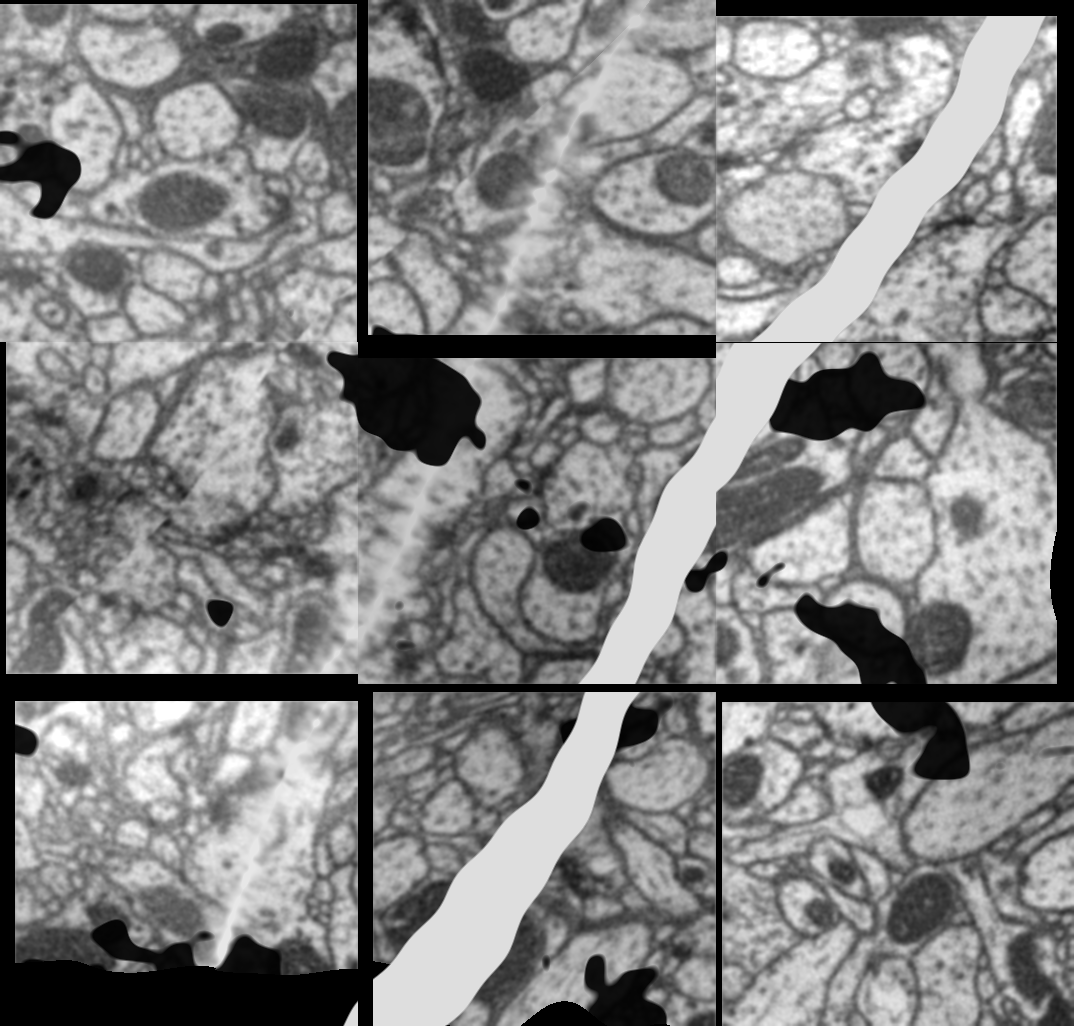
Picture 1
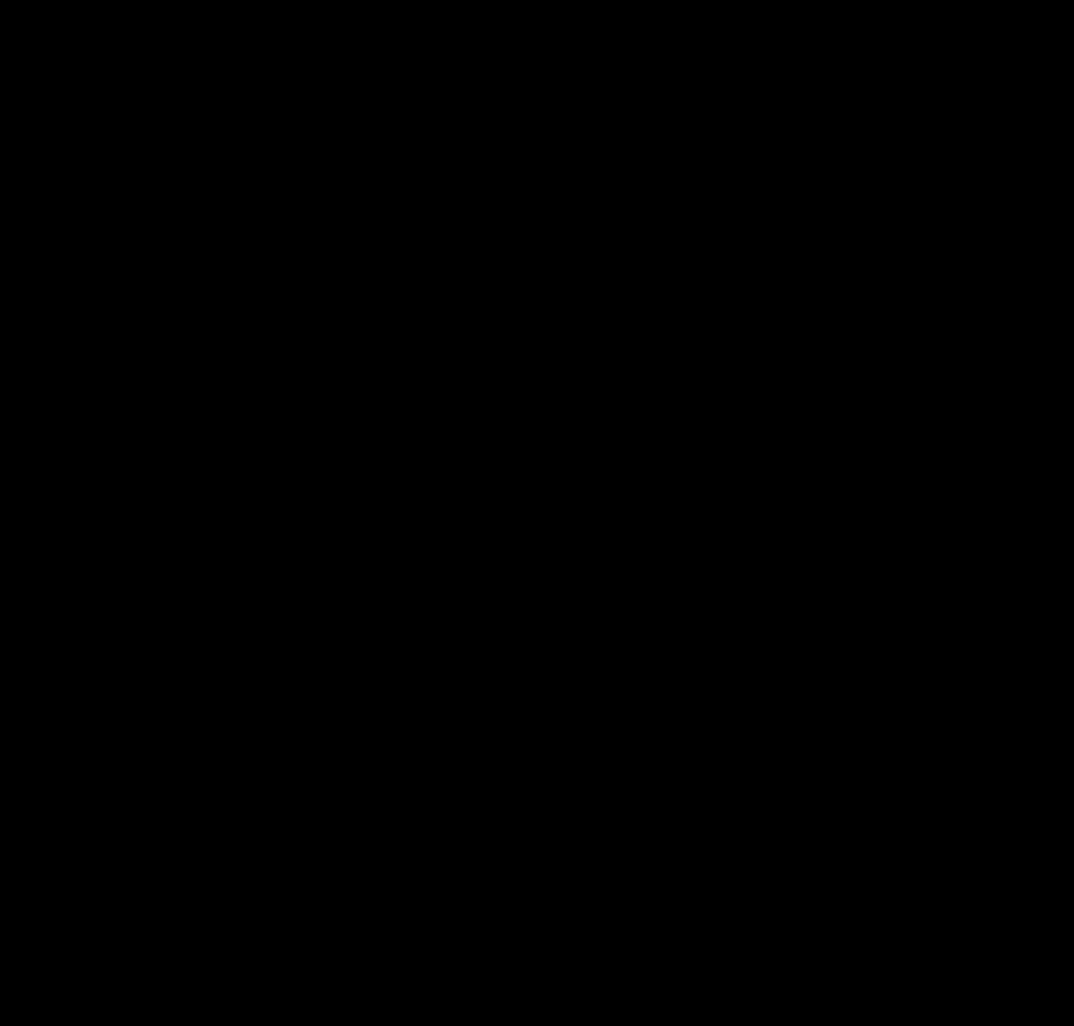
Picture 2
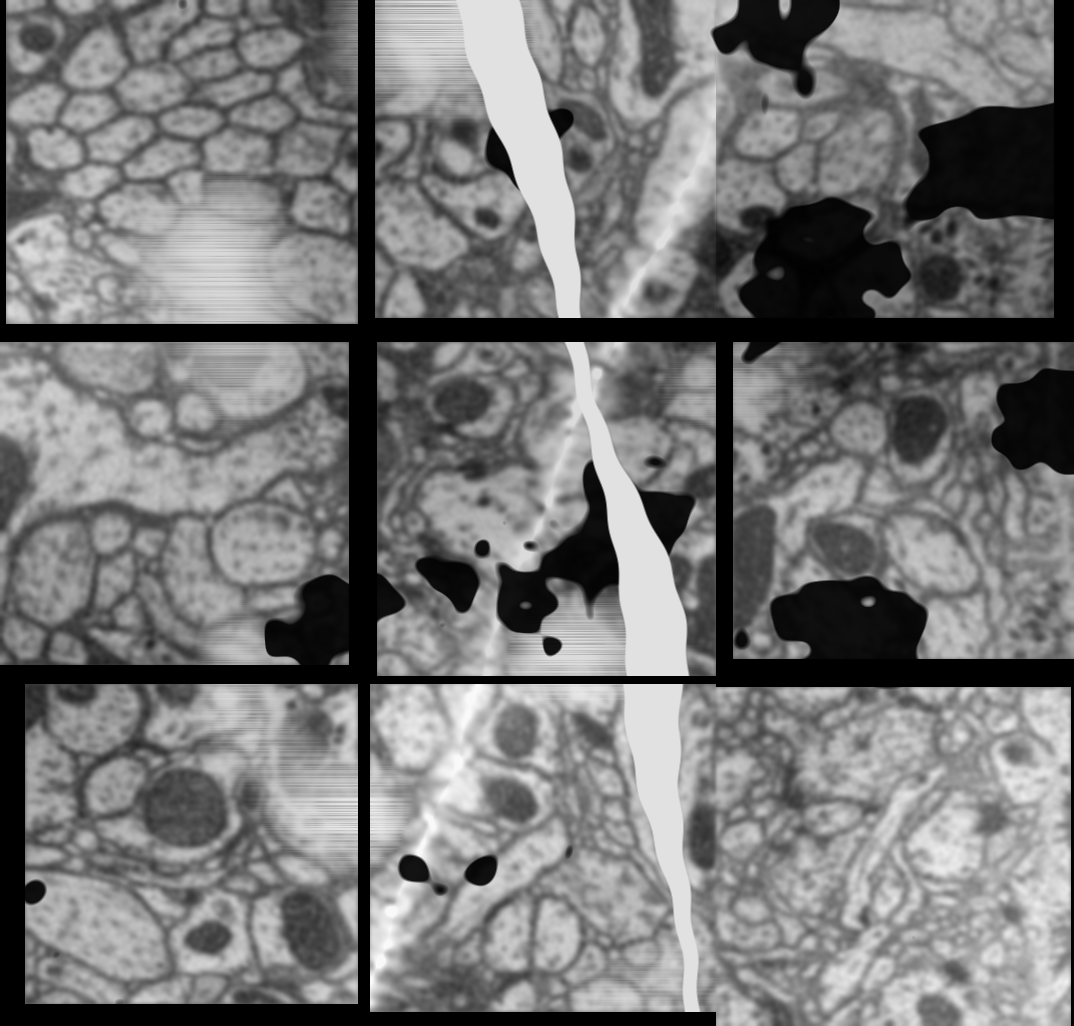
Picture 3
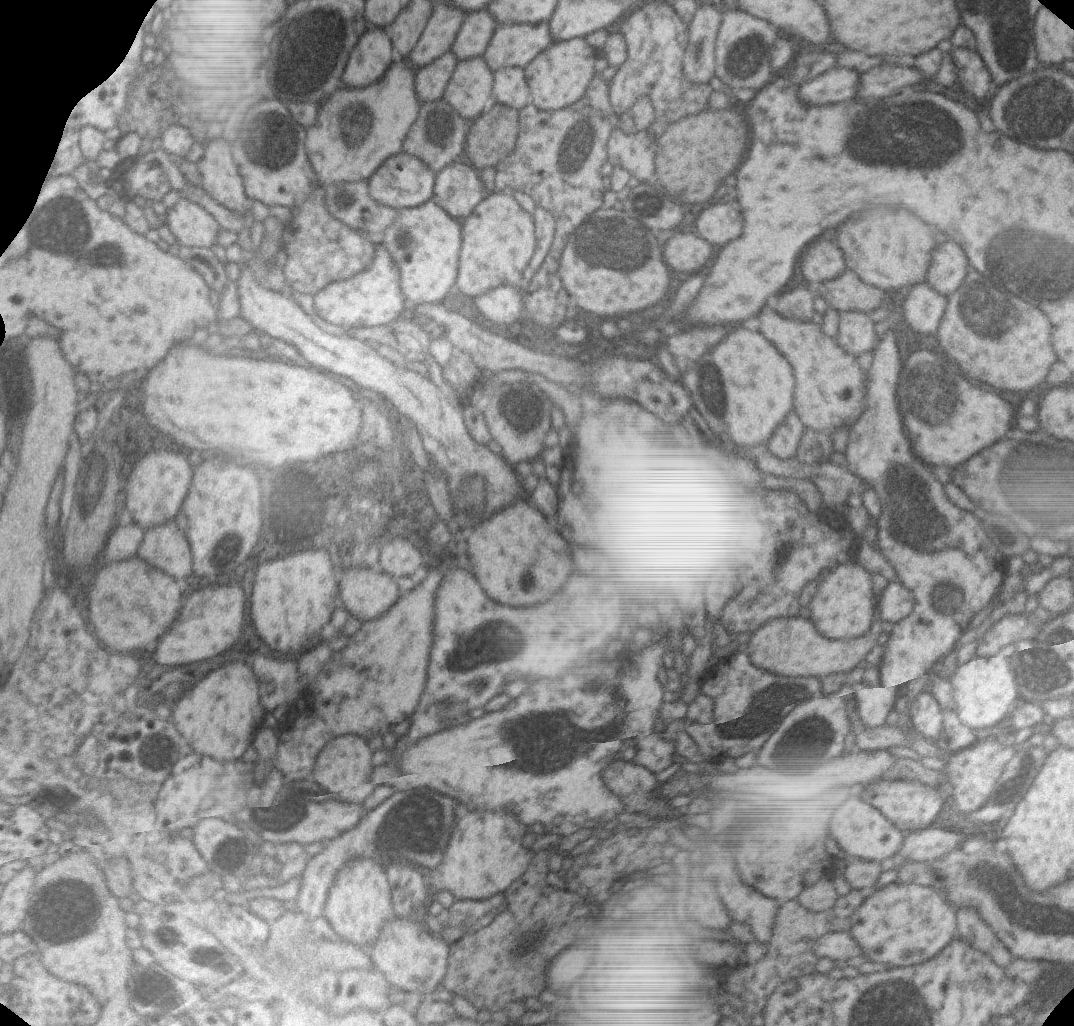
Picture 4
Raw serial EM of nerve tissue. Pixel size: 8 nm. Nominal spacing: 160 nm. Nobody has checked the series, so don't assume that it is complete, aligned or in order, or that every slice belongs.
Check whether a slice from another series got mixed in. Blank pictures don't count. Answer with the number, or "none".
none

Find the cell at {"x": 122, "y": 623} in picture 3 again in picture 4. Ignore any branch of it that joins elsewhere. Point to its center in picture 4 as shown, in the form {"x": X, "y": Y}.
{"x": 856, "y": 334}

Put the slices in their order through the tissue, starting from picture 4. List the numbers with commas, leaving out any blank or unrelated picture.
4, 3, 1

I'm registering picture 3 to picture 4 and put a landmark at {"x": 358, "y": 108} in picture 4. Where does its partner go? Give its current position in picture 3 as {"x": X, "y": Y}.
{"x": 329, "y": 67}

